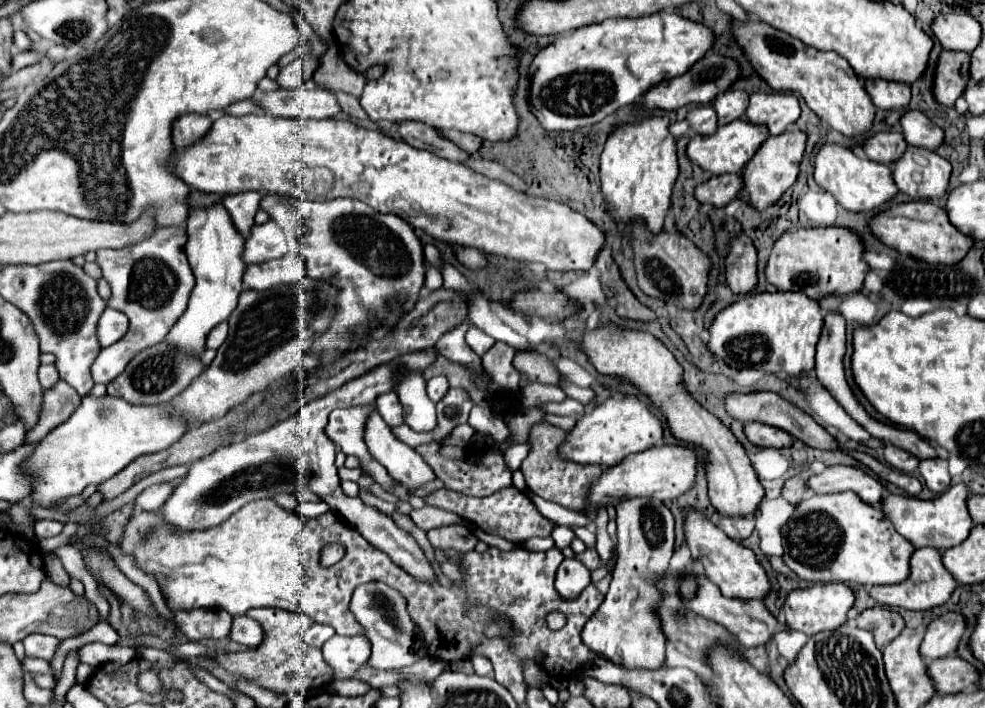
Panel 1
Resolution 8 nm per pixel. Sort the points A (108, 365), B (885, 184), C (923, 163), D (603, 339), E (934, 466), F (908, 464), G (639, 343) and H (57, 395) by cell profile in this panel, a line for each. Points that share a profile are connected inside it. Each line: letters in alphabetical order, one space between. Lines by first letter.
A
B
C
D G
E
F
H

